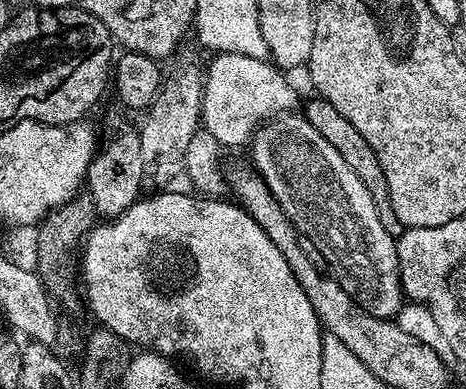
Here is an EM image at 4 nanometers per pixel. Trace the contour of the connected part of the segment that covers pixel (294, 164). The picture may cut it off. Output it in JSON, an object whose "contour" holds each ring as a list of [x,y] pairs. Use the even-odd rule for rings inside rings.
{"contour":[[[285,112],[264,123],[251,139],[251,165],[270,188],[274,200],[296,225],[305,239],[316,245],[316,250],[328,261],[330,274],[337,284],[351,296],[370,316],[395,319],[402,307],[400,273],[396,263],[396,243],[393,235],[382,228],[374,200],[366,192],[366,184],[354,172],[337,150],[307,122],[300,112]]]}

